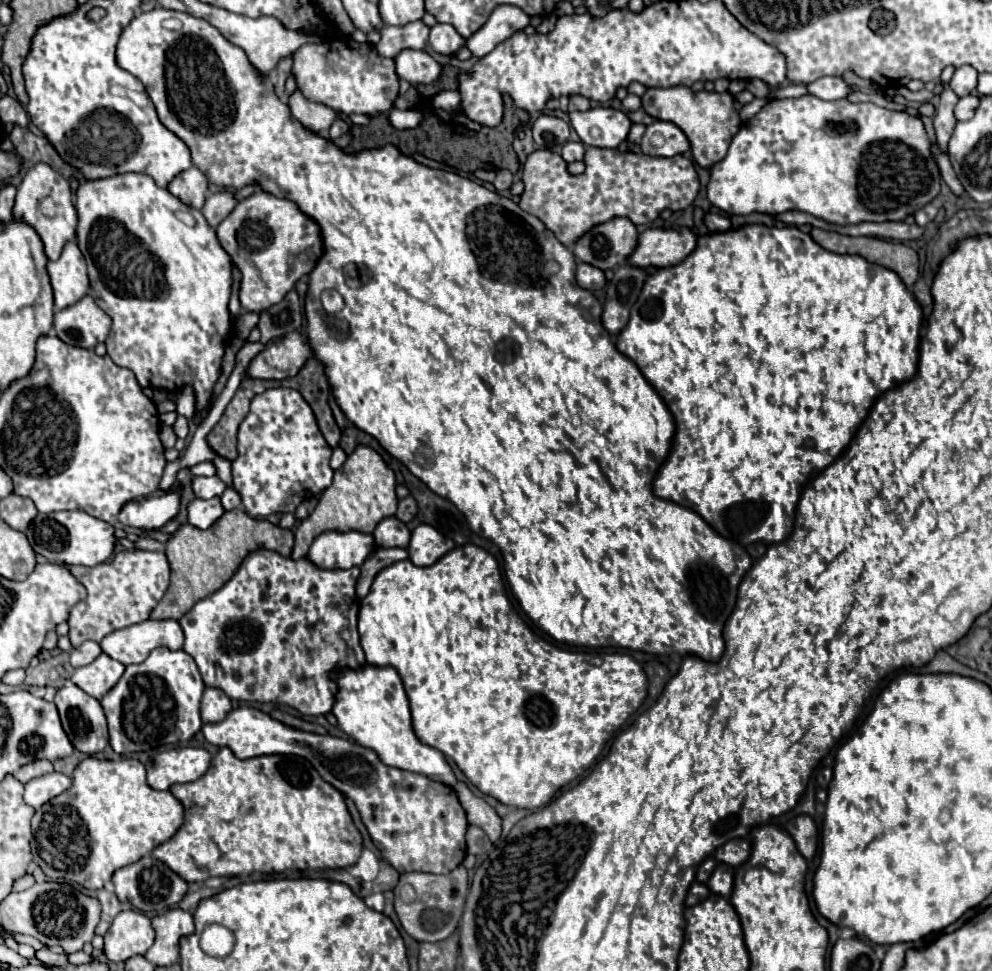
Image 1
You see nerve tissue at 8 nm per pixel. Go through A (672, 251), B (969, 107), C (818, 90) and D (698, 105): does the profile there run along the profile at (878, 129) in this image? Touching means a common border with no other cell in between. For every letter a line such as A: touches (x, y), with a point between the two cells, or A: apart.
A: apart
B: apart
C: touches (826, 99)
D: touches (728, 148)

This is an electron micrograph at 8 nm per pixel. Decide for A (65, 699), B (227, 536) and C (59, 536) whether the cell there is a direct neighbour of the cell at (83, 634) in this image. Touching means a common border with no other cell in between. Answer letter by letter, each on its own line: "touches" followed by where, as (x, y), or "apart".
A: apart
B: touches (167, 586)
C: touches (95, 564)

